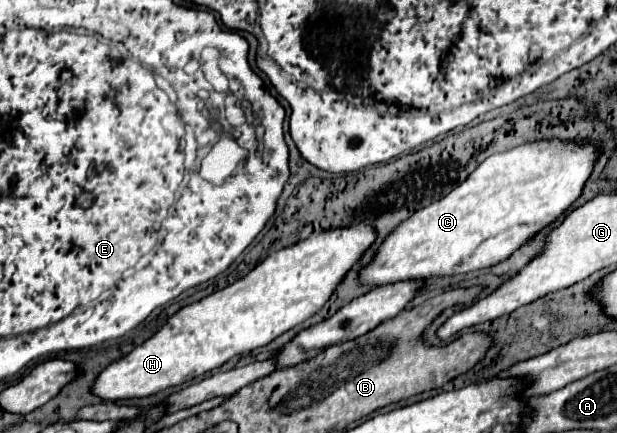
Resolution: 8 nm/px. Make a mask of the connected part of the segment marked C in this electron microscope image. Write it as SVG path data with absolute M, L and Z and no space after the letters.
M549 139L487 157L449 195L397 225L377 247L373 259L359 269L359 283L373 289L397 281L431 281L503 261L581 195L597 155L591 143Z

